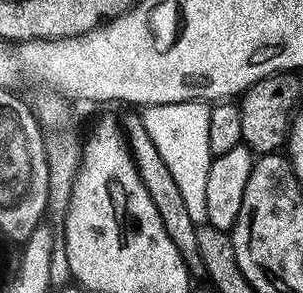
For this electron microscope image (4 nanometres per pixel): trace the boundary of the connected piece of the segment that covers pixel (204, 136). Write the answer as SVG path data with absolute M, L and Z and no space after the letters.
M149 105L142 110L145 131L149 131L149 139L153 139L153 147L157 147L161 159L165 159L165 167L169 167L169 175L177 182L181 190L181 200L189 210L189 219L196 223L207 221L205 207L205 182L209 180L211 166L211 148L209 147L209 119L206 115L187 117L183 105Z

